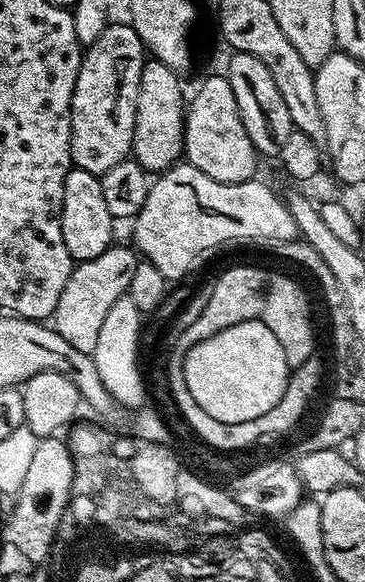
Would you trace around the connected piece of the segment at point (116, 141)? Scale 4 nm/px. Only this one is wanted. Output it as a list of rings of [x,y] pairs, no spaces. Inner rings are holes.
[[[109,22],[108,27],[83,52],[72,98],[72,166],[102,176],[106,169],[129,158],[134,141],[138,89],[146,62],[146,48],[127,22]]]

